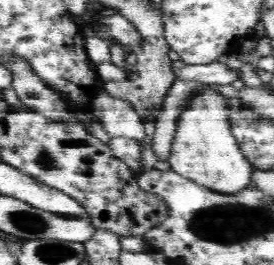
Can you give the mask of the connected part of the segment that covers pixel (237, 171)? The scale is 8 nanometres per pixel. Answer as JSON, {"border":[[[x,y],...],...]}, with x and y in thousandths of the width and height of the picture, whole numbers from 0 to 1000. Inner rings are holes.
{"border":[[[748,347],[726,370],[704,370],[697,400],[675,411],[668,438],[650,457],[650,483],[609,611],[646,657],[704,679],[766,721],[810,736],[872,736],[901,717],[920,691],[916,657],[923,657],[923,642],[894,608],[883,577],[869,570],[869,551],[850,536],[850,509],[836,506],[836,483],[825,479],[828,408],[836,404],[821,392],[821,370],[774,355],[774,347]]]}

